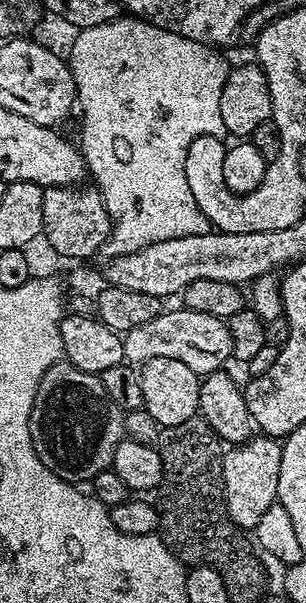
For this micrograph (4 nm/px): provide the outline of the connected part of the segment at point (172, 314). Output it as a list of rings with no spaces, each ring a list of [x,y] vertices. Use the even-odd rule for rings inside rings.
[[[185,307],[163,310],[153,320],[125,332],[122,338],[124,357],[129,364],[143,365],[155,357],[169,357],[182,361],[201,377],[221,370],[226,365],[224,363],[229,362],[233,351],[233,342],[225,320]]]

